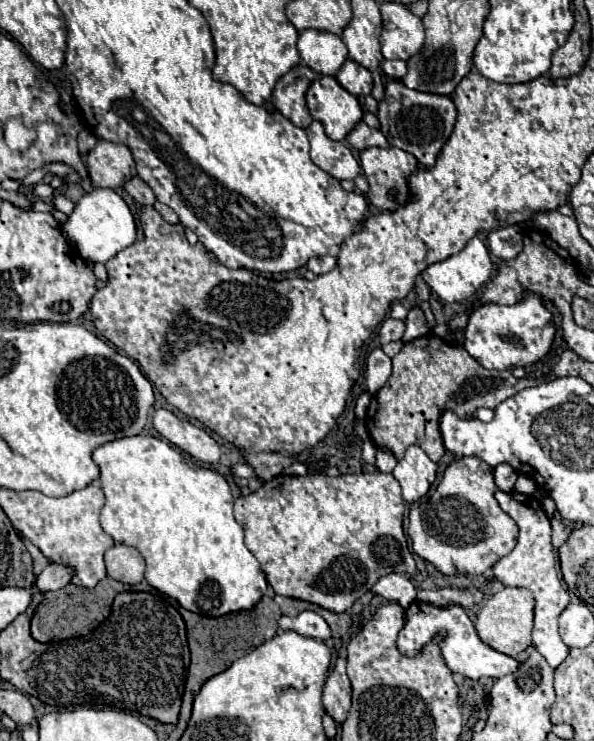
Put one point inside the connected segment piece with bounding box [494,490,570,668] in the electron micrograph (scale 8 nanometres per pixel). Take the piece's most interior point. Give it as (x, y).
(531, 564)

